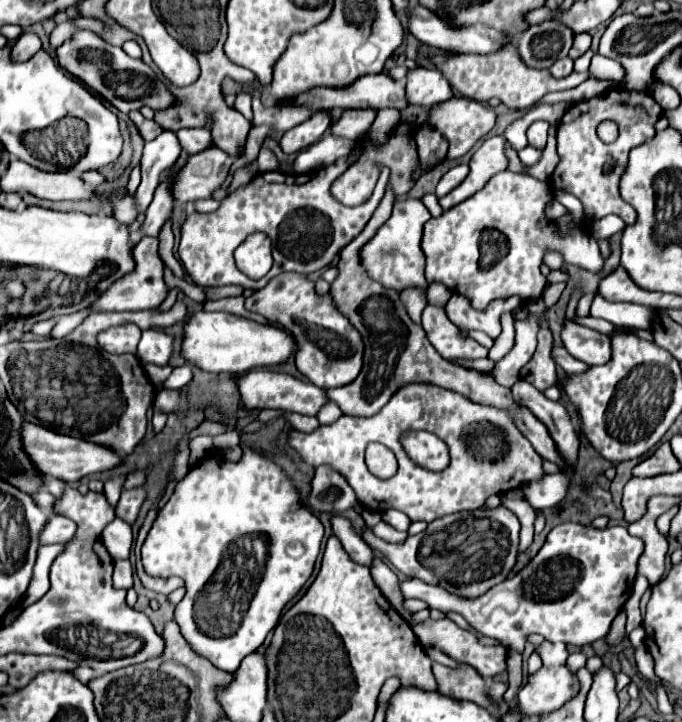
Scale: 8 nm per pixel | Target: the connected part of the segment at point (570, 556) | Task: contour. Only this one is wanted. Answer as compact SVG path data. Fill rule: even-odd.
M564 522L550 530L544 546L522 572L490 588L476 600L452 596L418 578L400 582L400 592L404 600L418 598L430 608L462 614L476 632L498 640L508 650L520 652L530 634L542 634L548 642L584 646L608 634L612 620L632 594L642 552L644 542L630 536L624 526L598 530L594 526Z

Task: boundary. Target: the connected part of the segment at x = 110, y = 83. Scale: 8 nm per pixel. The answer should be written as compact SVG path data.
M76 30L70 40L56 48L56 58L66 72L82 80L88 88L92 88L96 94L100 94L104 100L108 100L124 114L128 114L130 110L138 110L142 106L160 110L172 104L172 94L168 92L166 84L156 78L150 66L146 66L142 60L130 58L122 48L106 44L92 30Z

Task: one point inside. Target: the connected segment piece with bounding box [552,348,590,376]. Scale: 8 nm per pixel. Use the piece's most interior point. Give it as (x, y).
(569, 364)

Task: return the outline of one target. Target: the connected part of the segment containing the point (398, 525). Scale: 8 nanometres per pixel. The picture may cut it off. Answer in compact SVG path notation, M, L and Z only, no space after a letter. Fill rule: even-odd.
M386 510L386 512L382 512L382 520L388 522L390 526L394 526L396 530L408 530L408 526L410 526L408 516L404 512L400 512L400 510Z

